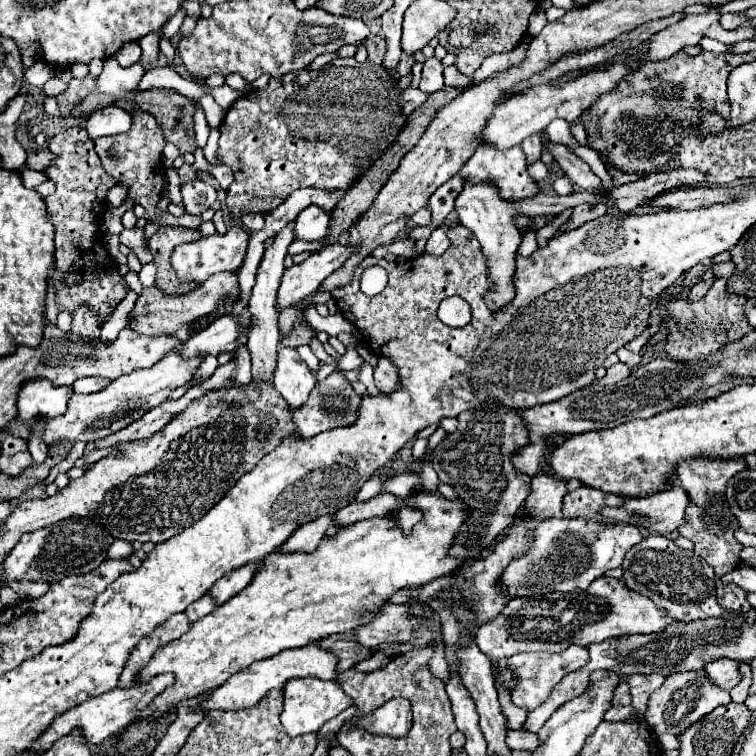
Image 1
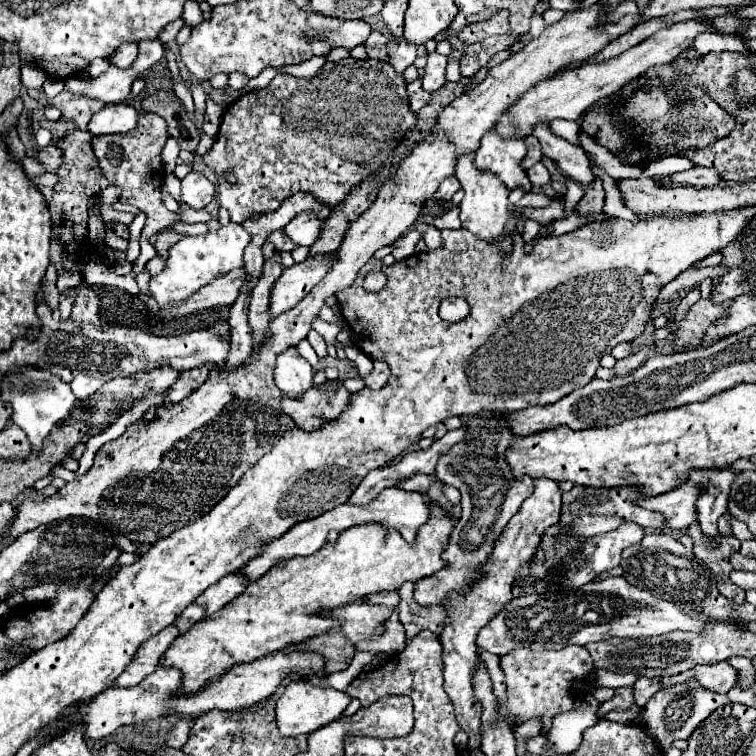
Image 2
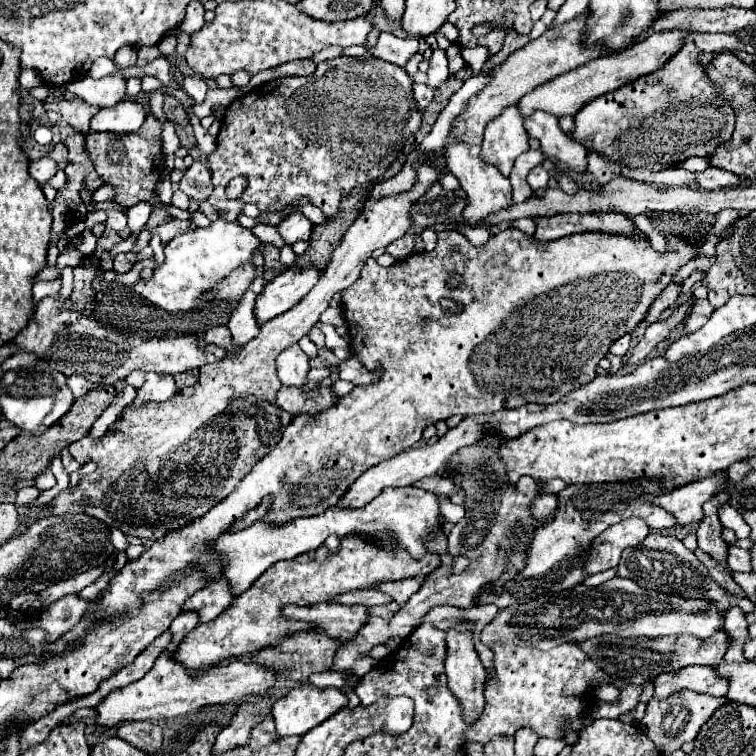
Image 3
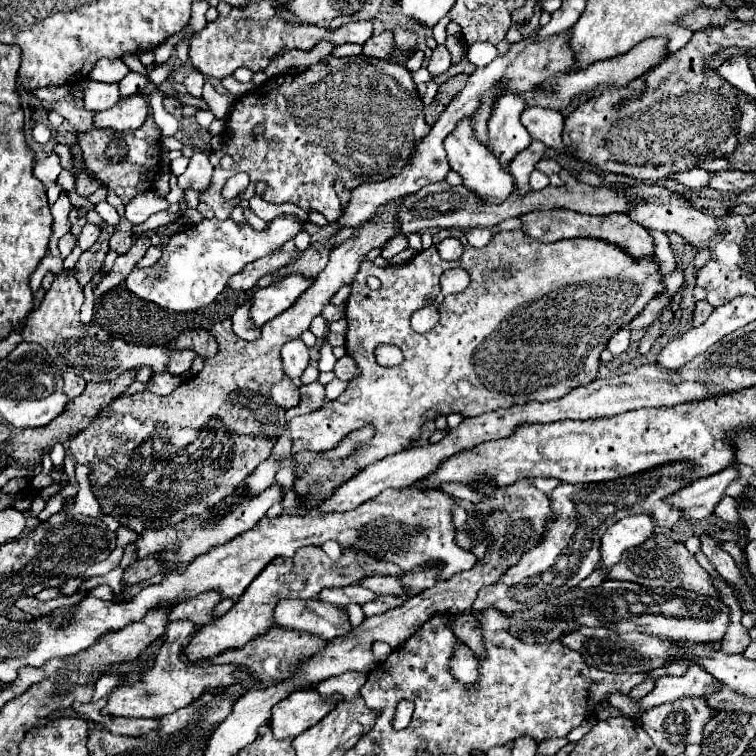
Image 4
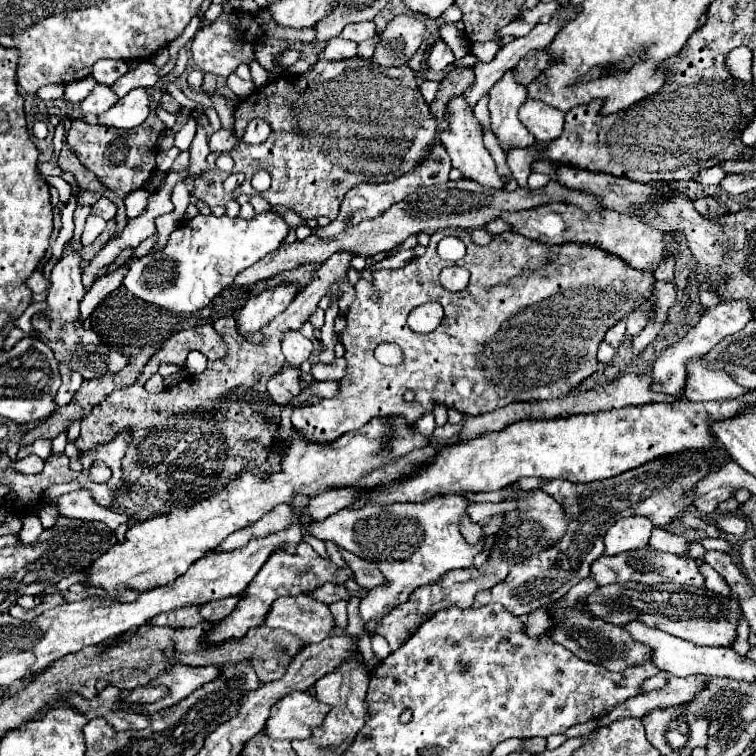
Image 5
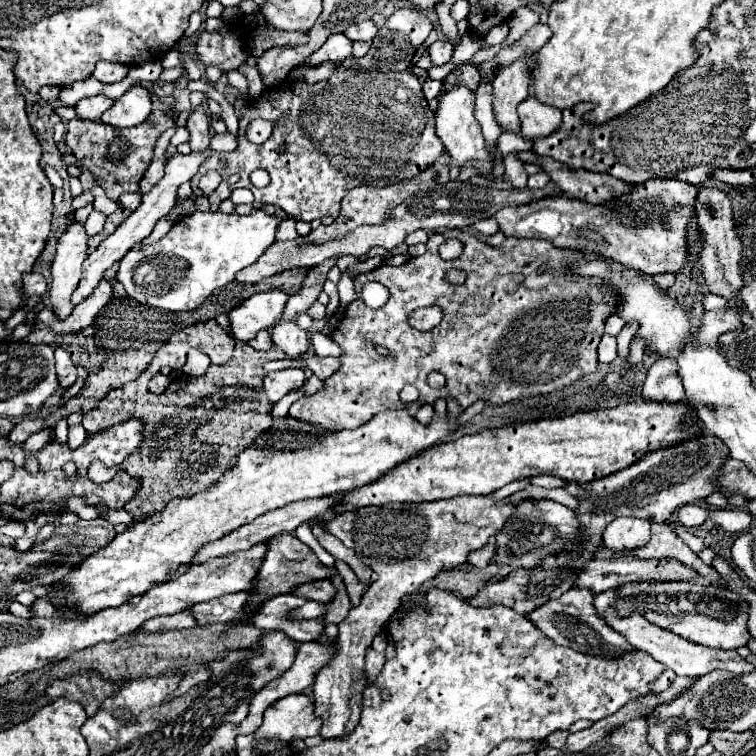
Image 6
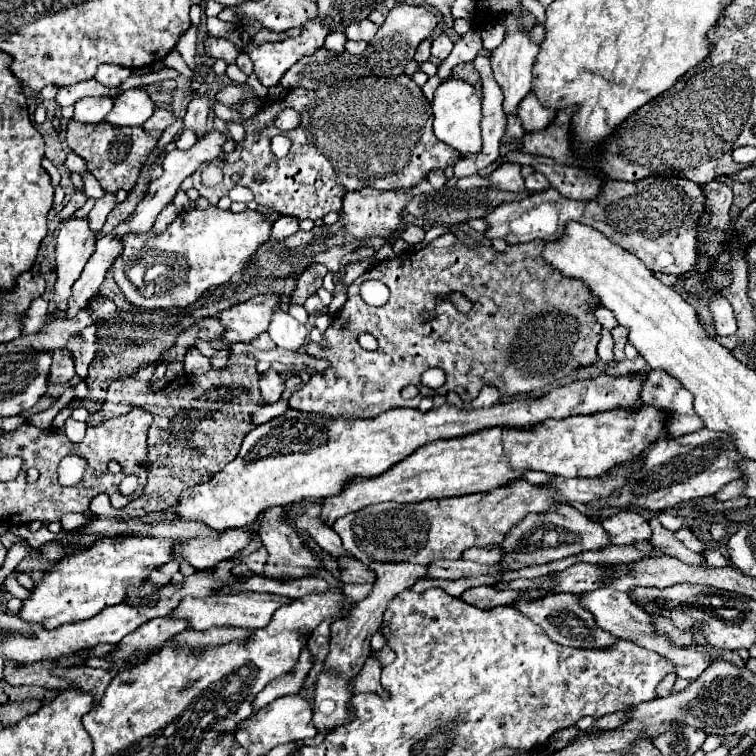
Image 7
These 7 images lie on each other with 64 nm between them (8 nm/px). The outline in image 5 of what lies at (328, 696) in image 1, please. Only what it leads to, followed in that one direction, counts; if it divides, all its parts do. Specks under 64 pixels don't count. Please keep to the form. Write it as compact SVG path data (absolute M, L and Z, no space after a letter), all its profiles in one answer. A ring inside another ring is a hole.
M292 692L272 708L264 734L276 740L308 738L310 730L324 720L328 710L330 708L318 702L316 696L308 692Z

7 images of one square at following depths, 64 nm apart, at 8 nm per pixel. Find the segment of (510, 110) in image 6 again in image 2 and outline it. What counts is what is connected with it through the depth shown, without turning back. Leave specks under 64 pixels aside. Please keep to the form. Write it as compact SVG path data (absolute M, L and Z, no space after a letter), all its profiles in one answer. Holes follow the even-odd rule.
M488 130L476 151L474 163L482 170L494 172L510 192L514 188L530 192L532 184L526 176L526 170L520 168L520 160L524 156L526 156L526 144L522 138L504 140L497 132Z

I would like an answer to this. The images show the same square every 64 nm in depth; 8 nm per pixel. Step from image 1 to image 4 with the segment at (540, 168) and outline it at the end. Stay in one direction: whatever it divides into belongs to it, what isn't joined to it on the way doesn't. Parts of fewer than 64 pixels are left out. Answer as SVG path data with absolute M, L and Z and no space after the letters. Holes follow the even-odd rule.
M534 170L534 172L530 174L530 186L532 186L532 190L542 190L542 188L546 188L548 184L550 184L550 180L548 180L548 176L546 176L544 172Z

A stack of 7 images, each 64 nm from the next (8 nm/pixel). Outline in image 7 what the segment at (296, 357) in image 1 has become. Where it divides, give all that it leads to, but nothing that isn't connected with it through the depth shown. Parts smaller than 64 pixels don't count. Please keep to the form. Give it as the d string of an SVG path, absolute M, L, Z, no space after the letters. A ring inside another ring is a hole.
M276 310L272 316L272 324L268 328L268 334L276 342L278 348L294 352L294 350L308 344L310 328L306 324L300 324L286 310Z

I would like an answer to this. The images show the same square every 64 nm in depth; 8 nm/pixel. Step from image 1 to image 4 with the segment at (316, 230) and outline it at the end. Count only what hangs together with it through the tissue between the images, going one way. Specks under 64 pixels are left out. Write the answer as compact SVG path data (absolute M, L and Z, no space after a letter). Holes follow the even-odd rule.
M278 216L268 224L268 230L264 232L256 232L250 224L238 224L234 220L204 220L200 224L196 224L194 228L182 230L176 236L172 236L172 240L164 246L162 258L156 262L156 266L152 268L134 268L130 272L130 276L126 278L126 286L130 292L134 292L136 296L140 296L142 300L154 302L166 310L174 310L174 312L190 312L190 310L198 310L208 306L228 284L228 278L234 276L236 272L240 272L246 264L268 256L274 248L282 248L284 242L292 240L298 232L304 232L304 222L298 216Z

